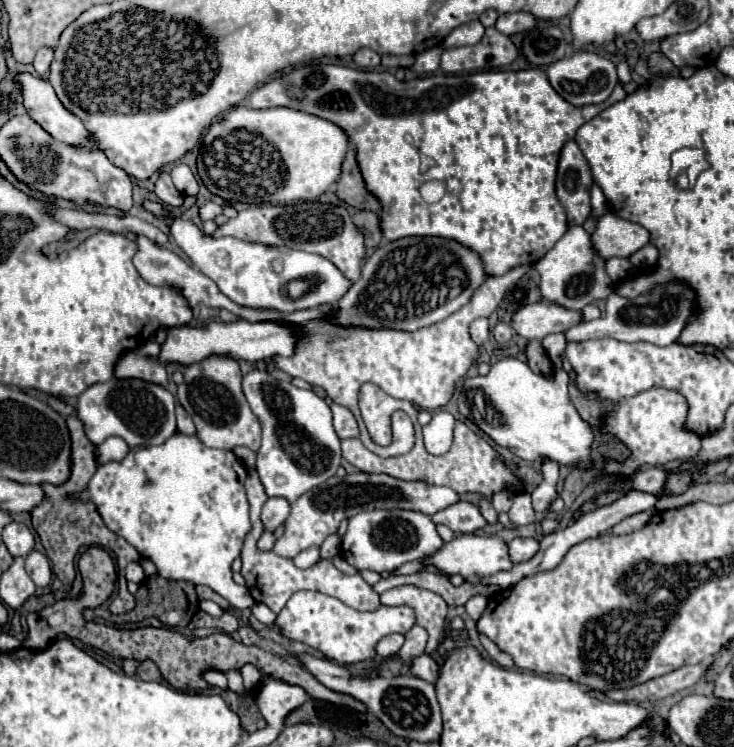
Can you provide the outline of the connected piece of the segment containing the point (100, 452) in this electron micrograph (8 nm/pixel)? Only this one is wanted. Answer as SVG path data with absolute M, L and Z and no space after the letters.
M110 436L100 446L94 448L96 464L104 464L104 462L110 462L110 460L120 460L120 458L124 458L124 454L128 454L128 450L130 448L122 438Z

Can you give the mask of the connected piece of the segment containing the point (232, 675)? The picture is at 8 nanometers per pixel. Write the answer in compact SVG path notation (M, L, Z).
M228 670L228 688L234 690L234 692L240 692L244 694L244 684L242 684L242 676L240 676L240 670Z

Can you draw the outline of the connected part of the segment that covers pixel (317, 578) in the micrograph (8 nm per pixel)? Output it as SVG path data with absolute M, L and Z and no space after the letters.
M252 470L248 474L248 480L246 480L246 494L248 494L248 502L250 502L250 518L252 518L252 530L250 534L246 536L244 540L244 548L242 548L242 570L240 574L244 576L246 580L246 588L250 590L252 598L256 602L264 602L270 610L274 612L280 612L284 608L284 604L288 602L288 598L298 592L298 590L318 590L318 592L324 592L328 596L334 596L338 600L342 600L346 606L354 608L354 610L360 610L360 612L368 612L368 610L378 610L382 604L380 604L380 594L372 590L370 584L364 582L364 578L360 574L356 576L346 576L342 574L338 568L334 568L334 564L330 560L320 560L318 564L306 568L306 570L300 570L294 566L294 562L290 558L284 558L284 556L278 556L274 554L272 550L270 552L260 552L256 542L258 538L262 536L264 532L264 524L260 520L260 510L262 510L262 504L268 500L266 492L264 492L264 486L258 478L258 474Z

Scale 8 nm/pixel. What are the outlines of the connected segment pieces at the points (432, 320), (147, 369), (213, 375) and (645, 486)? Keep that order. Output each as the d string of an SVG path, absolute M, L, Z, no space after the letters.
M412 236L400 238L376 248L376 252L362 266L362 278L352 284L352 290L336 304L336 316L332 322L340 322L340 326L366 326L366 328L396 328L414 332L424 326L436 324L468 302L476 286L484 282L488 276L484 274L484 266L480 256L466 246L460 246L456 240L434 238L434 236Z
M144 344L132 352L126 352L116 364L116 378L140 378L146 382L156 382L160 386L168 384L168 374L164 364L158 360L160 344Z
M208 356L202 362L190 364L184 372L184 384L178 388L178 400L194 420L196 434L206 446L224 450L246 446L254 452L260 448L260 422L242 392L238 360L230 356Z
M652 466L652 468L646 468L646 470L638 470L630 478L630 490L648 492L648 494L660 494L664 490L666 478L668 478L668 470L664 470L660 466Z

